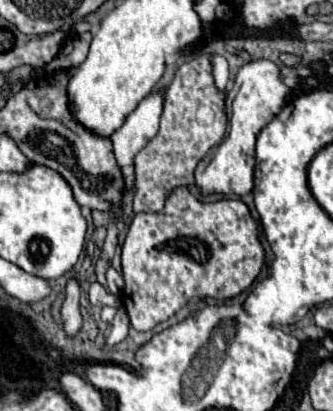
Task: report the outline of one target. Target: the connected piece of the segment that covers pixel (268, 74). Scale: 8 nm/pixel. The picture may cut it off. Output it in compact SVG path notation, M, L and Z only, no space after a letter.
M258 59L258 61L252 61L244 67L240 67L233 87L230 90L227 88L226 91L225 108L228 115L232 105L230 121L227 123L228 135L222 139L222 143L218 143L214 157L211 157L209 152L199 162L195 171L198 173L194 174L194 183L202 195L210 195L210 193L232 195L234 193L234 195L244 197L254 187L252 179L254 179L256 137L258 137L260 129L266 123L270 123L270 119L274 119L274 115L278 115L278 111L284 107L290 89L282 83L278 65L274 65L272 61L266 61L266 59Z

